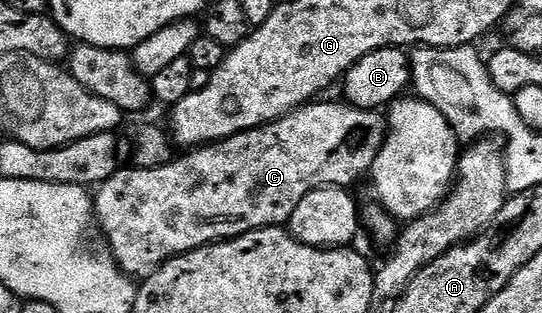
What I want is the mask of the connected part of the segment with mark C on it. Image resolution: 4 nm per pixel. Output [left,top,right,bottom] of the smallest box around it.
[95,99,387,279]

